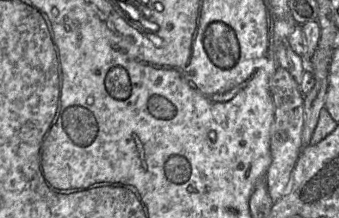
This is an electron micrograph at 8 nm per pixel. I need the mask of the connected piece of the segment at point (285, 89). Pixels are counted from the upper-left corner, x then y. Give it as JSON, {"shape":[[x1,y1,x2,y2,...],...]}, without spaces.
{"shape":[[282,67,277,68,269,82,275,111,274,121,270,130,271,164,266,173,266,184,273,202,278,201,283,196,303,148,302,131,304,127,305,95,302,94,299,86,292,75]]}

